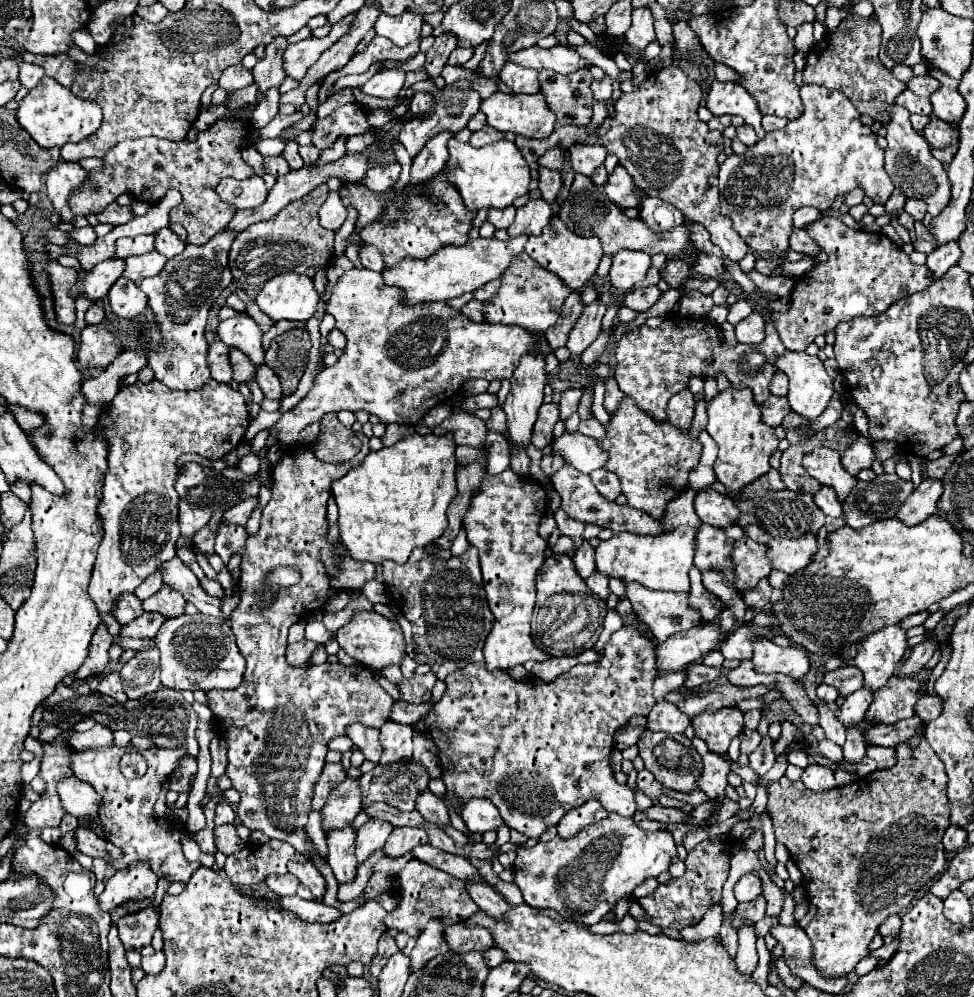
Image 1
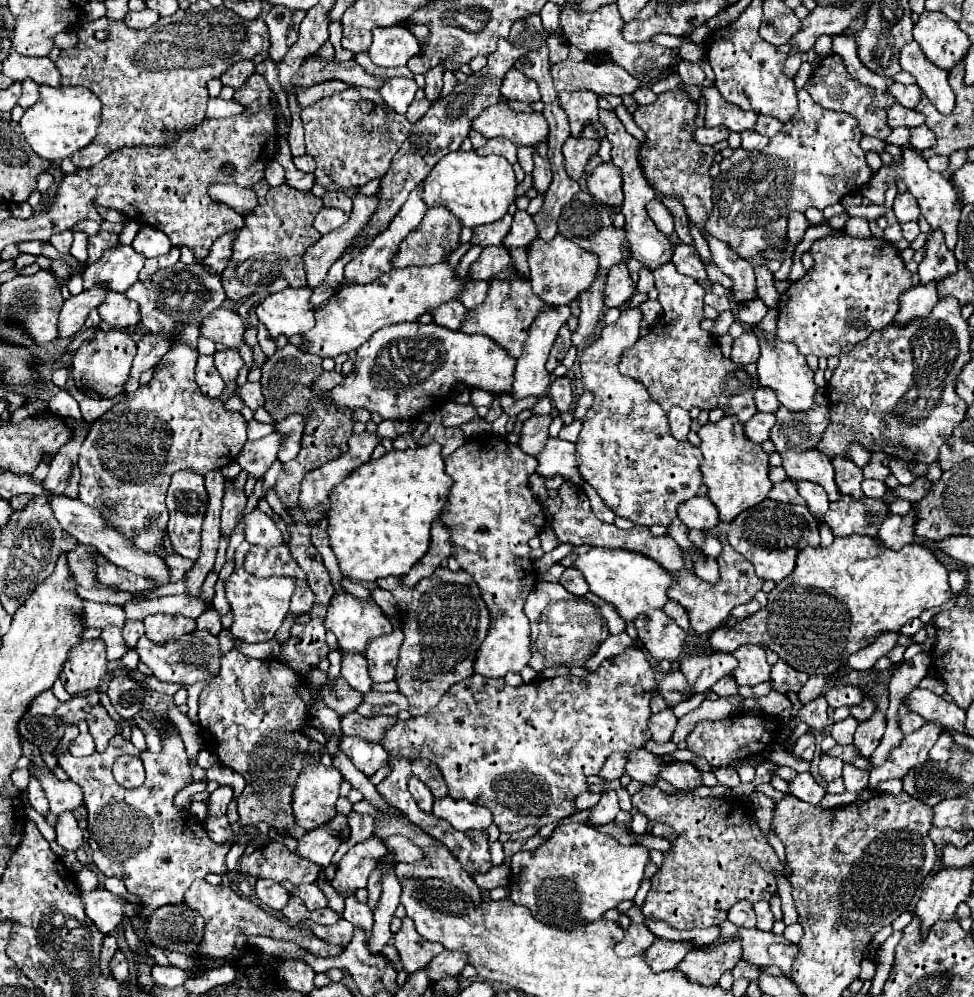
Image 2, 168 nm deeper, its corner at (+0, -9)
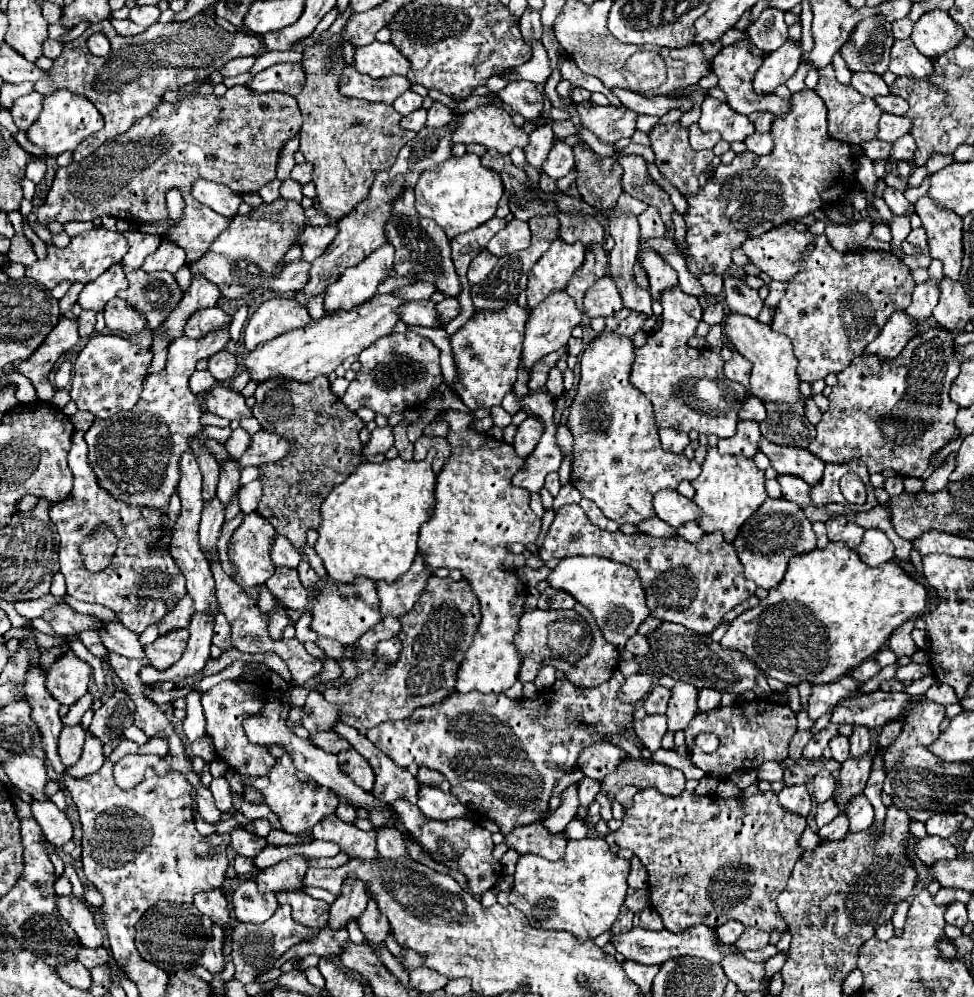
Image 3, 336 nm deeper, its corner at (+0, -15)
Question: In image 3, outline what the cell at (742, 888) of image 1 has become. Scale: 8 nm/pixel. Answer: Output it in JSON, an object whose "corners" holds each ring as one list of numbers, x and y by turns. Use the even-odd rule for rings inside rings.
{"corners":[[728,921,728,923,724,923,724,925,720,925,720,927,714,929,716,941,722,943,722,945,732,945,740,937,742,931,744,931,744,925,734,923,734,921]]}

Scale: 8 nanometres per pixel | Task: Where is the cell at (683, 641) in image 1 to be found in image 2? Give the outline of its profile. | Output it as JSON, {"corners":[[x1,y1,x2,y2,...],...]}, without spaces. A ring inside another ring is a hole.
{"corners":[[852,535,844,539,836,537,828,547,802,549,792,575,788,575,788,579,780,581,768,593,766,607,752,617,738,621,734,627,718,627,710,633,704,645,708,651,722,653,732,653,746,643,766,645,798,671,808,675,830,675,838,671,852,653,868,647,882,633,900,631,910,619,920,617,922,611,940,607,952,597,954,593,948,583,948,569,936,559,930,547,910,543,900,551,894,551,868,535]]}

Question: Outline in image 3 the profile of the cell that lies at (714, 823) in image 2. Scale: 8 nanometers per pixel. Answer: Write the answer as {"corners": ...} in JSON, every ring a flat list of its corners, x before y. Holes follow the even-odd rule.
{"corners":[[642,789,642,791,638,791,634,795,634,805,626,809,626,813,622,817,622,827,618,831,614,831,614,839,616,839,616,845,630,849,642,861,642,865,646,867,646,871,648,871,650,905,662,917,664,929,668,929,672,933,680,933,680,931,684,931,688,927,694,927,694,925,718,927,718,925,722,925,726,921,738,921,744,927,756,927,756,929,762,929,766,933,772,933,772,931,784,933,788,929,788,925,784,923,784,919,782,919,782,915,780,915,780,911,776,907,776,897,786,887,786,881,788,881,788,877,792,873,794,863,804,855,804,849,800,849,800,845,798,845,800,835,802,835,804,829,806,829,806,819,800,817,800,815,792,815,792,813,784,811,776,803,776,793,774,791,756,793,754,797,732,797,732,799,724,799,720,795,702,795,702,799,700,799,692,791,684,791,678,797,668,797,668,795,662,795,656,789]]}

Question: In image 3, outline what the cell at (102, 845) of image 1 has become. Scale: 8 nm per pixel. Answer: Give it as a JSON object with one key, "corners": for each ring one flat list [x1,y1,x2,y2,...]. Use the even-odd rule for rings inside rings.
{"corners":[[32,799,30,809,32,809,34,821,40,825,42,833,46,835,46,839,52,845,62,847,66,841,72,839,72,825,70,825,66,813,58,811,52,801,48,801,48,799,34,801]]}

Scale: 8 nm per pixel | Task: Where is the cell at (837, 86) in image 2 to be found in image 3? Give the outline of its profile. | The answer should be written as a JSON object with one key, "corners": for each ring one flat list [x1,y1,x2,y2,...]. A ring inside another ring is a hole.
{"corners":[[832,65,820,69,820,79,816,85,816,93,824,99,828,107,828,137,844,141,848,145,860,145,862,141,870,141,876,137,876,123,880,119,880,109,876,107,874,99,860,95,854,87,840,85,834,77]]}

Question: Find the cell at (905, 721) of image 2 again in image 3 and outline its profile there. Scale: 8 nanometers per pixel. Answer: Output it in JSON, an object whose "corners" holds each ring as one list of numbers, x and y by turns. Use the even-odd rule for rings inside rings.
{"corners":[[892,721,892,723,886,723,884,727,882,727,882,731,880,731,880,737,878,737,878,745,882,745,882,747,888,747,898,735,900,735,900,731,902,731,902,723,898,723,898,721]]}

